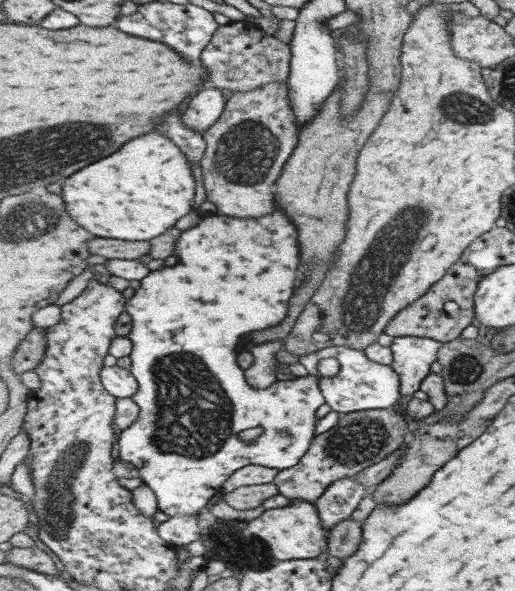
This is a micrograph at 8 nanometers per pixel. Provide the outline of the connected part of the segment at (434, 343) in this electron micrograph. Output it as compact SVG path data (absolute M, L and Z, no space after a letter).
M418 336L395 338L391 347L394 352L391 365L402 380L402 399L408 401L420 390L420 384L433 372L433 364L439 360L438 353L442 346L438 340Z

